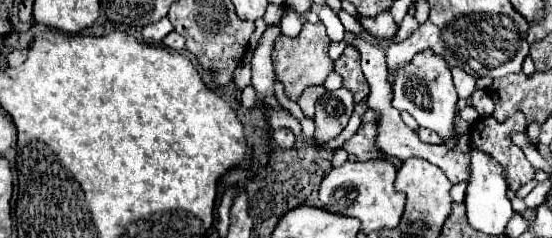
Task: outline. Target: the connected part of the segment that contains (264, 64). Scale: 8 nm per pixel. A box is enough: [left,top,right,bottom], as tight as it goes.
[251,27,279,107]

